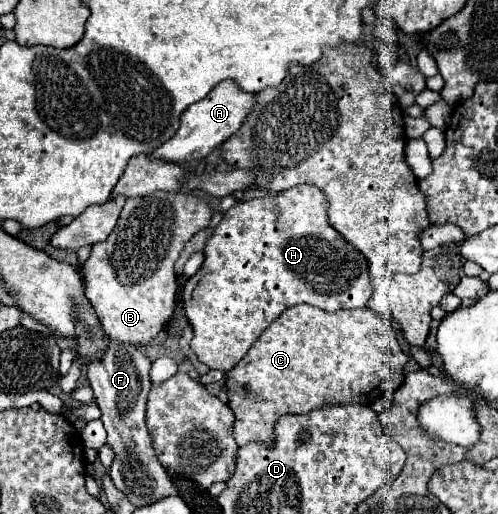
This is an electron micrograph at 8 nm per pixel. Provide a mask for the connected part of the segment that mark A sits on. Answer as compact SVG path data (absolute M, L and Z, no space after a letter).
M226 79L220 85L216 85L202 101L190 105L182 113L180 129L176 131L176 135L170 141L166 141L160 149L156 149L152 155L170 163L198 161L206 157L218 143L226 141L226 137L230 137L242 125L246 113L250 113L254 105L256 105L256 93L246 93L236 85L236 81Z

